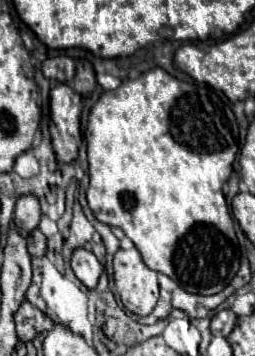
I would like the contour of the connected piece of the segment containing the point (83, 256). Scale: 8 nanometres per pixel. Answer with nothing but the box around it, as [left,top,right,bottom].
[72,249,104,289]

